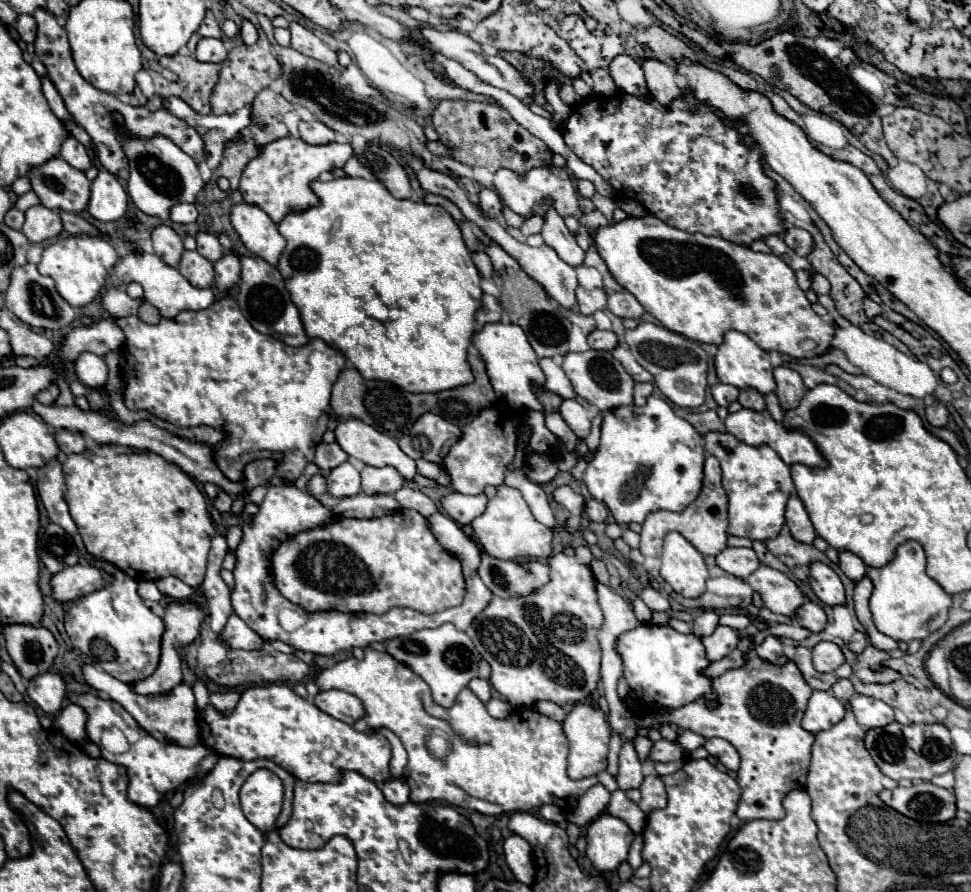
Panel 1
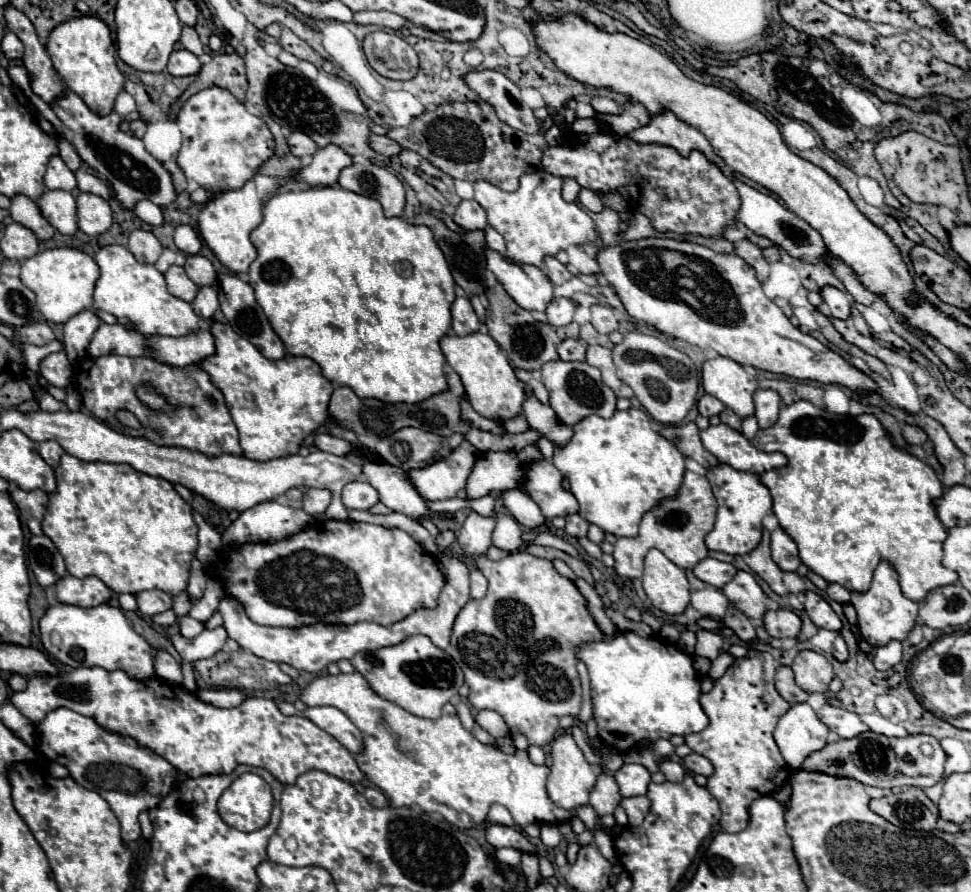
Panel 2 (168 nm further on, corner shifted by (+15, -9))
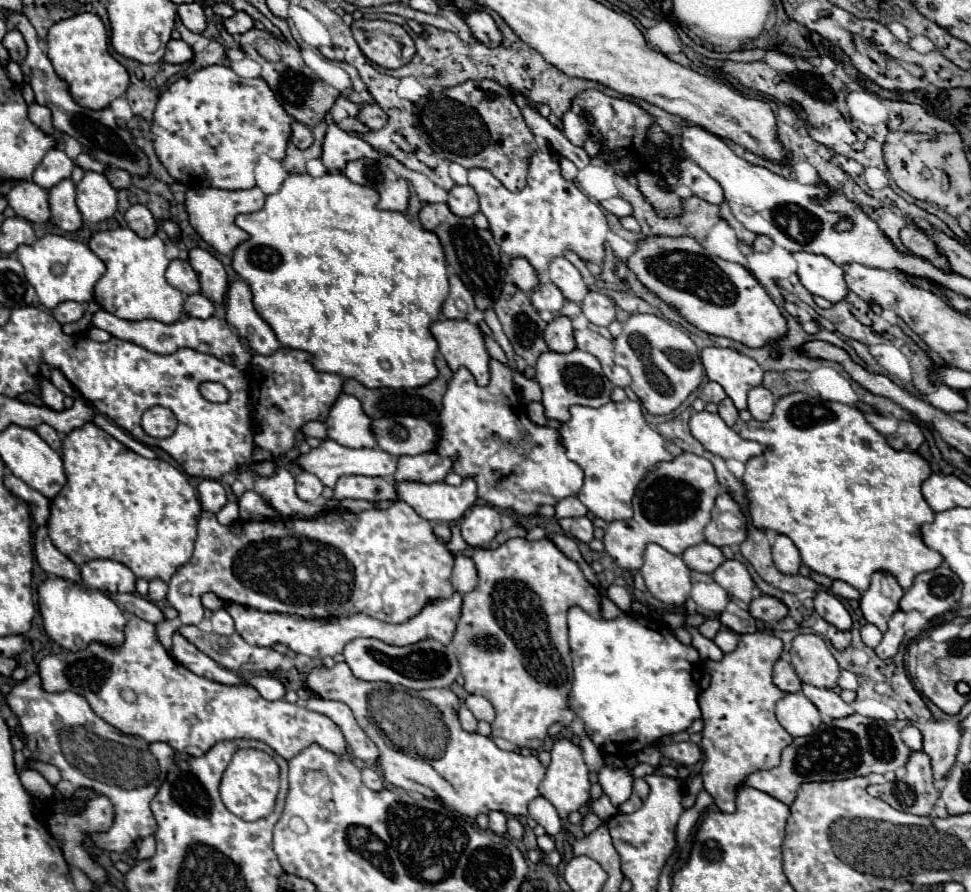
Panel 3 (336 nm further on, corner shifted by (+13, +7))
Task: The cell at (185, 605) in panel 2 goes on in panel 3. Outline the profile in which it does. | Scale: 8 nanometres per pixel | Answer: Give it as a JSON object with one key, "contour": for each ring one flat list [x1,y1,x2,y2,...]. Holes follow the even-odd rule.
{"contour":[[401,500,395,502,387,510,365,510,365,512,359,512,359,514,353,514,353,512,347,512,347,510,329,510,327,514,311,518,311,520,281,520,281,522,267,522,267,520,263,520,263,522,243,522,243,520,239,520,239,522,235,522,231,526,223,526,223,524,217,522,215,514,203,512,201,520,197,524,197,540,195,540,193,556,189,558,187,564,179,566,175,576,171,578,167,600,179,612,177,618,181,620,181,624,197,624,199,620,203,620,201,596,207,594,207,592,213,592,223,602,235,602,235,604,249,606,249,608,255,608,255,610,261,610,261,612,285,612,285,614,297,614,301,618,353,616,353,614,361,612,361,614,367,614,367,616,377,618,381,622,403,624,403,622,411,620,413,616,417,616,427,602,439,600,439,598,451,598,451,594,453,594,453,586,451,586,453,560,455,560,455,556,447,550,447,546,441,540,435,540,431,524,427,524,427,520,423,520,409,504,405,504]]}

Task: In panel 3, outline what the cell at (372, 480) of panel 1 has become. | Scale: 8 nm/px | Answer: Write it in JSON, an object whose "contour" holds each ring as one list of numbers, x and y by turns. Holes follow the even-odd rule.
{"contour":[[341,476,335,484,335,498,345,500,399,500,391,478,369,478,369,476]]}

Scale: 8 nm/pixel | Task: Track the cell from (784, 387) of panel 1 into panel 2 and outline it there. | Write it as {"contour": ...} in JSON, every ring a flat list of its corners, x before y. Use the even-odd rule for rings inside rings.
{"contour":[[757,390,753,394,755,400,755,416,759,428,769,428,777,422,781,410,781,396,775,390]]}

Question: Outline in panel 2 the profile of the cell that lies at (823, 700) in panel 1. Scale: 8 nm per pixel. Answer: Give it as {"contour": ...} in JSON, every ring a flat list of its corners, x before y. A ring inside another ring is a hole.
{"contour":[[793,704,785,716,781,716,775,728,775,742,791,768,799,768,807,756,821,750,827,744,829,728,819,720,817,712,807,704]]}

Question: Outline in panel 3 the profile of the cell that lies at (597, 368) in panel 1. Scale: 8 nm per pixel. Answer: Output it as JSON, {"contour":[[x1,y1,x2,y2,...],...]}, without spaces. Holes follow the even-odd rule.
{"contour":[[551,350,545,352,543,356,539,356,535,364,535,380,539,382,543,392,541,402,545,406,545,416,561,422,569,420,569,406,581,404,581,406,599,408,611,400,609,396,613,390,613,384,603,376,599,360,583,350,573,350,567,354,559,354]]}

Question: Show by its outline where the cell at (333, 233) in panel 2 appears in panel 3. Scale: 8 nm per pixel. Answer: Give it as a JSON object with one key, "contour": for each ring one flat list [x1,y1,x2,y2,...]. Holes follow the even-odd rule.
{"contour":[[289,174,281,184,281,190,267,196,265,206,259,212,239,214,237,226,249,234,247,242,241,242,231,254,231,268,239,274,239,278,251,288,253,306,257,314,271,326,281,346,291,350,303,350,311,354,311,364,319,372,339,374,343,378,355,378,367,388,419,388,429,384,437,376,437,368,433,364,437,342,429,332,431,322,435,322,441,314,441,304,449,292,447,280,447,262,439,238,433,232,421,228,419,222,409,220,401,212,379,210,379,194,369,186,359,186,349,182,343,174,325,174,321,178,313,178,309,174]]}

